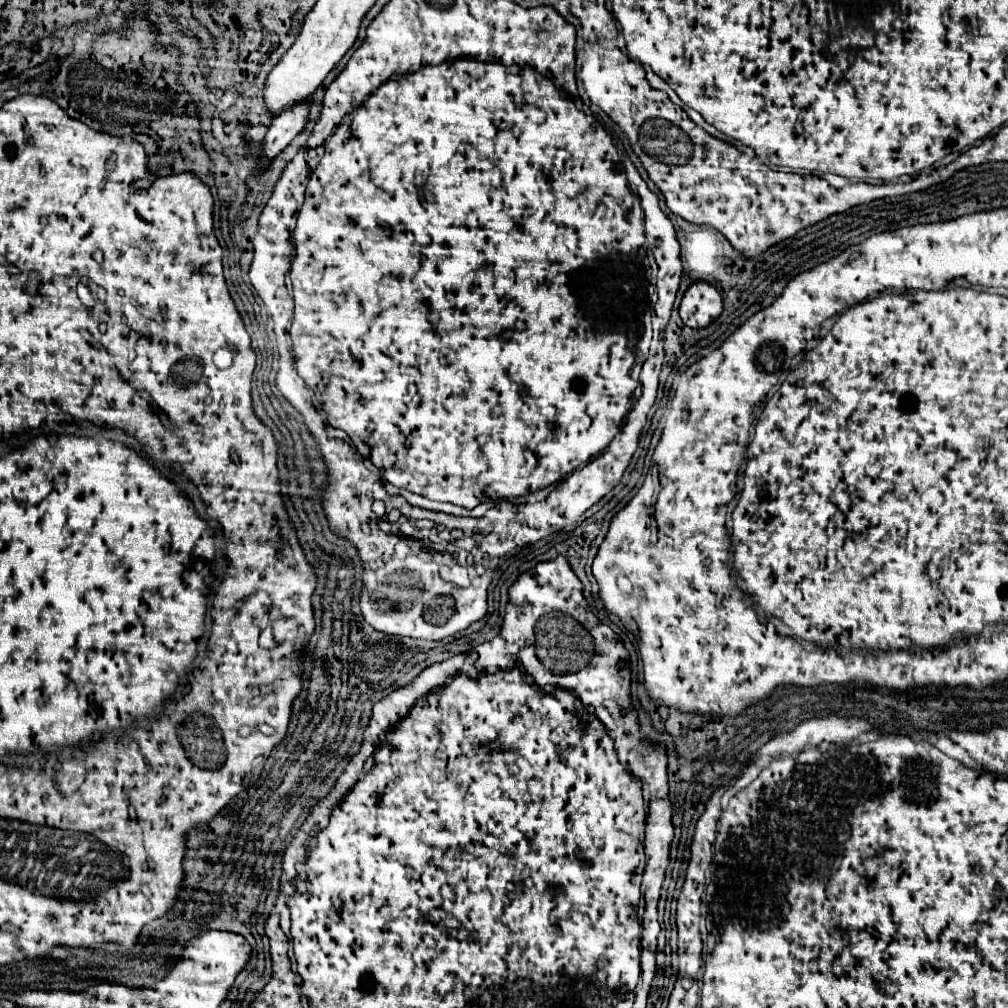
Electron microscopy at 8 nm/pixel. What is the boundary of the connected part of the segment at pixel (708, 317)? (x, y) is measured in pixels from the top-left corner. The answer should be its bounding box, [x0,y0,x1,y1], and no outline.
[680,282,722,328]

